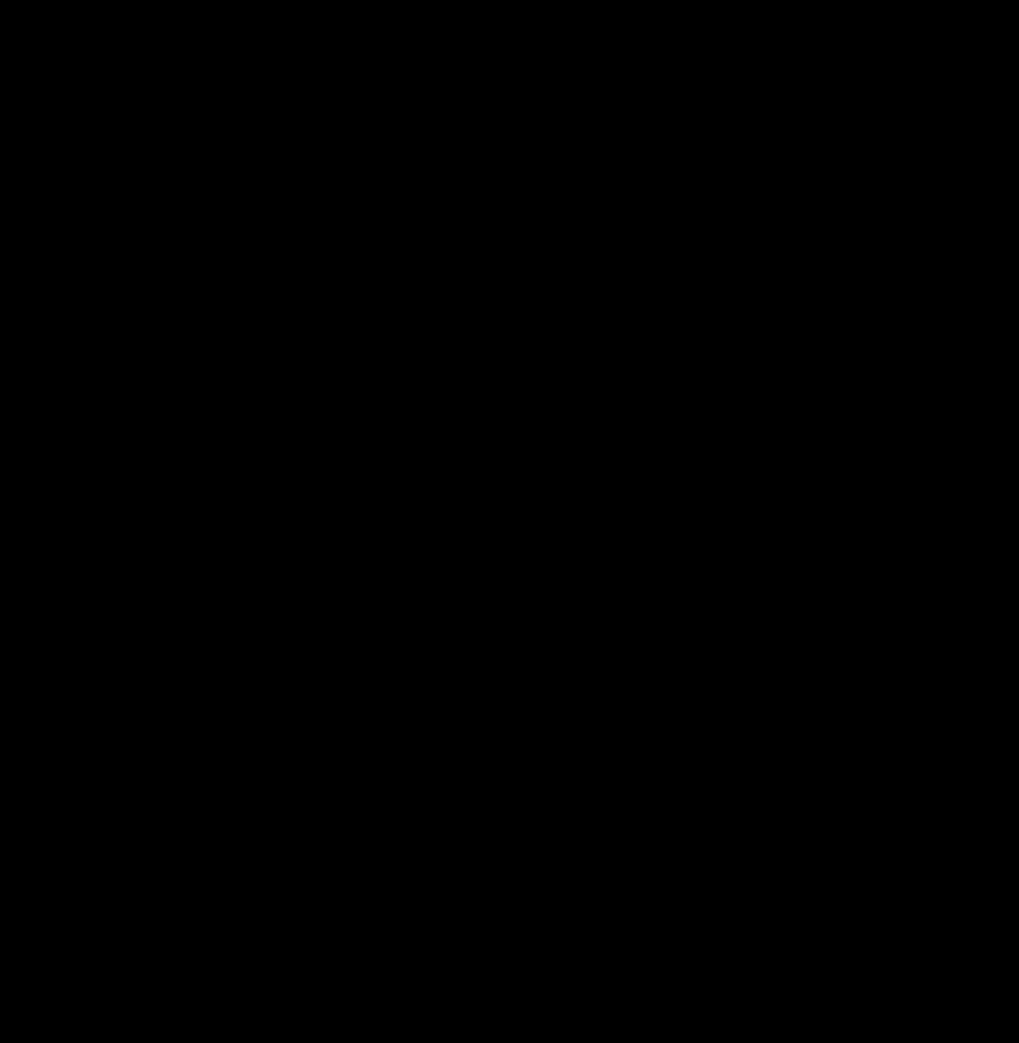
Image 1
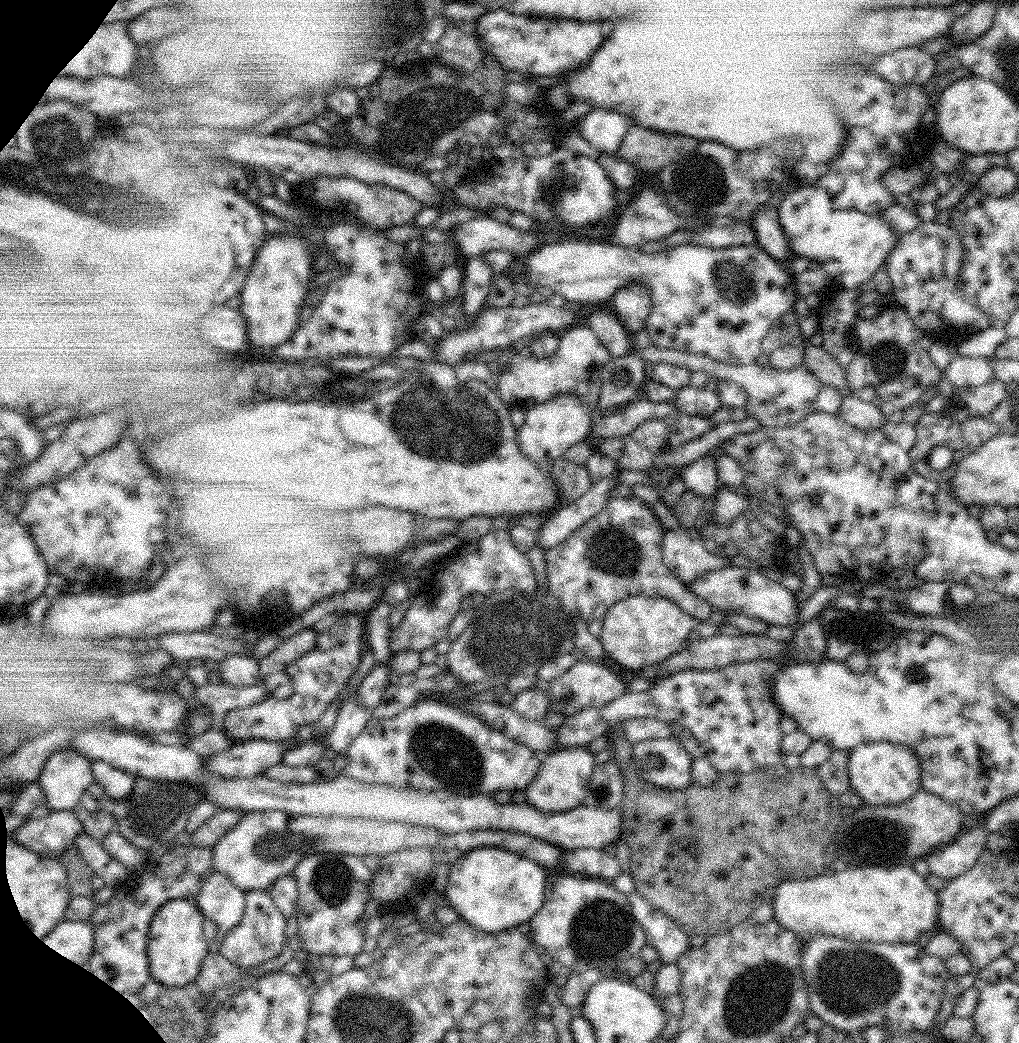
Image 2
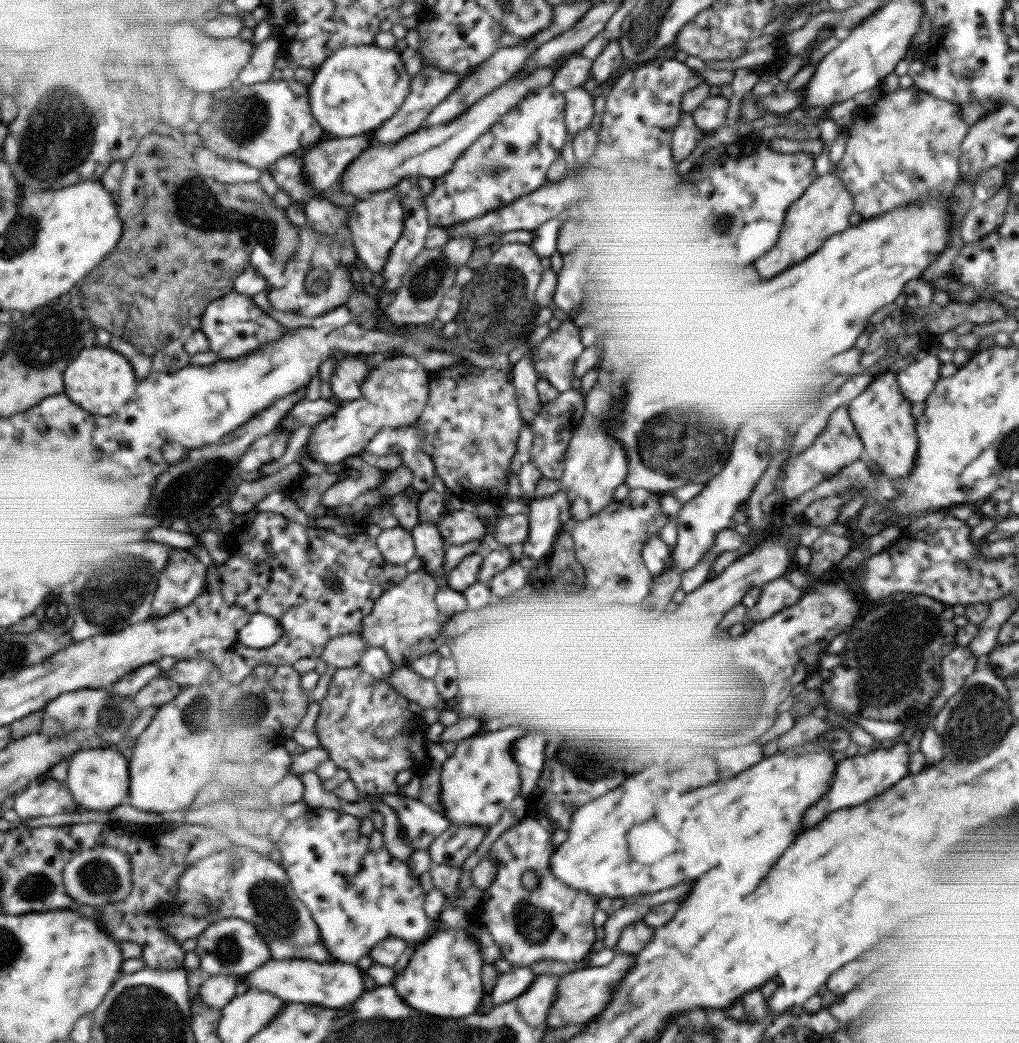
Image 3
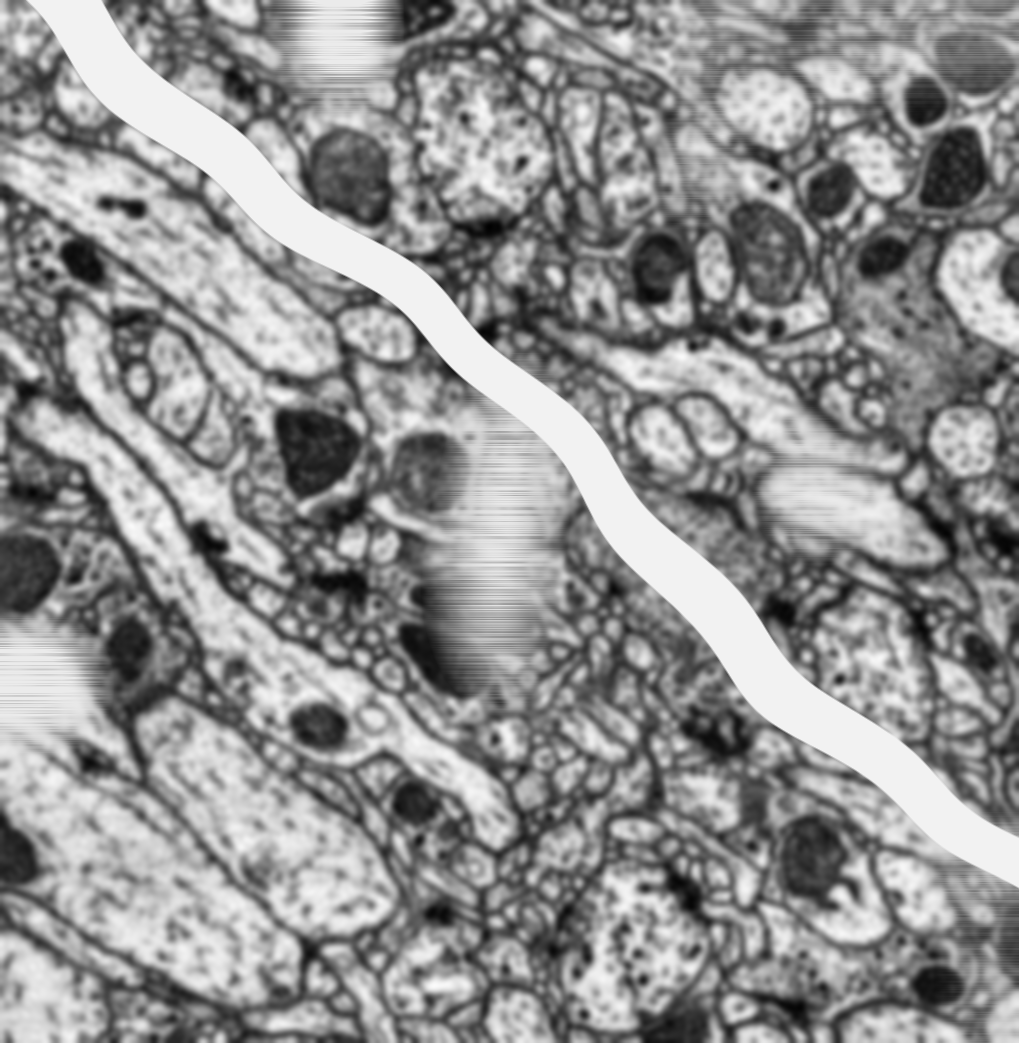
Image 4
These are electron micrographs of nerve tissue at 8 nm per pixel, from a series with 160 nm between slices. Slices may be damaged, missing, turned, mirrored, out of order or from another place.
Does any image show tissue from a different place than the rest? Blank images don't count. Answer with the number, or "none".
none

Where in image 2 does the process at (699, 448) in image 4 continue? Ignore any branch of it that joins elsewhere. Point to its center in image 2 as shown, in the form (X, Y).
(642, 629)

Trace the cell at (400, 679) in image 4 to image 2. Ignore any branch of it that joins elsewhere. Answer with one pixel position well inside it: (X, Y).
(608, 327)

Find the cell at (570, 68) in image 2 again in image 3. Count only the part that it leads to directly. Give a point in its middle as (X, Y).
(856, 779)

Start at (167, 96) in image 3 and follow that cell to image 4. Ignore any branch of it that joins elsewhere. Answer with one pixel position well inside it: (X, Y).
(919, 102)

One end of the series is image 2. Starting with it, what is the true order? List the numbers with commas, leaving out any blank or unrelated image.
2, 3, 4

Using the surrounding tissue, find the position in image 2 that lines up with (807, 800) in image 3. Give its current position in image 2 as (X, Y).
(556, 58)

